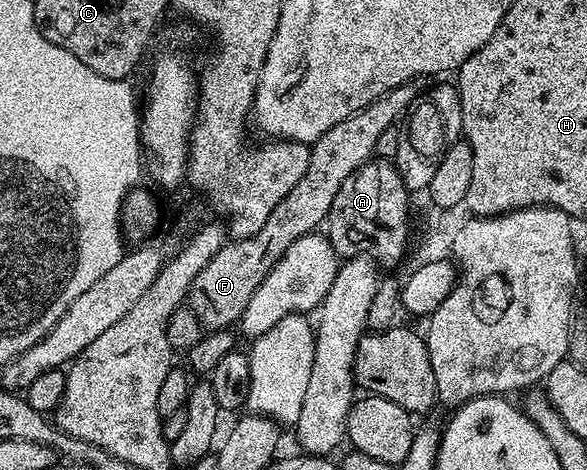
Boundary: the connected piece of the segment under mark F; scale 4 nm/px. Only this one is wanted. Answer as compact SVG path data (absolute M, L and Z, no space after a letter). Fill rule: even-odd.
M405 83L381 95L364 109L360 109L352 117L340 121L340 125L332 125L328 133L324 133L314 143L309 144L308 170L304 177L292 185L292 193L272 209L272 217L264 221L264 229L252 233L252 237L244 237L228 241L196 273L196 281L192 281L188 305L206 329L230 329L239 322L248 301L257 287L273 269L285 251L294 241L310 232L317 232L330 216L332 201L336 193L340 193L340 185L363 163L375 154L375 147L380 133L391 130L394 122L403 118L404 112L414 104L420 91L414 83Z

